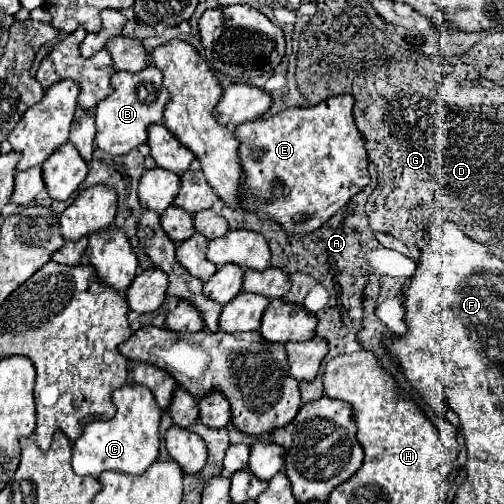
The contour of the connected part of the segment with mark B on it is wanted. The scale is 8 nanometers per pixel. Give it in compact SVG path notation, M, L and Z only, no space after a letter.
M146 67L136 75L114 73L112 85L114 93L96 105L96 147L110 155L124 155L146 143L146 127L150 123L162 123L168 91L162 85L162 73L158 67Z

